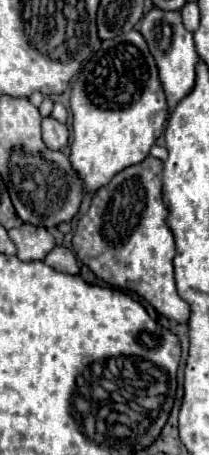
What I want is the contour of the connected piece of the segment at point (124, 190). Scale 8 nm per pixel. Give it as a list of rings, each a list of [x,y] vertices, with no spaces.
[[[151,156],[119,172],[107,186],[103,186],[93,196],[89,212],[79,220],[73,232],[73,250],[77,258],[85,266],[89,266],[99,280],[103,280],[111,288],[123,292],[135,292],[145,302],[149,302],[157,310],[157,314],[183,324],[189,322],[189,304],[175,290],[175,278],[173,278],[175,242],[171,230],[165,224],[167,208],[161,198],[161,174],[163,174],[163,162]]]

